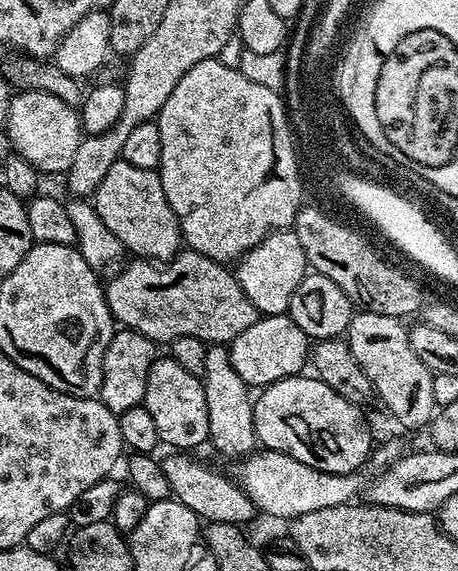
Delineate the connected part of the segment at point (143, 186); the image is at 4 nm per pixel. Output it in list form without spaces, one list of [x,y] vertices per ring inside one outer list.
[[[119,159],[111,170],[107,170],[103,182],[94,190],[91,203],[94,210],[103,218],[103,226],[119,238],[122,249],[126,253],[142,260],[164,262],[173,259],[183,248],[181,227],[175,218],[175,210],[171,210],[171,202],[167,202],[167,194],[163,194],[163,182],[160,175],[154,170],[139,170],[139,166],[131,166],[126,160]]]

